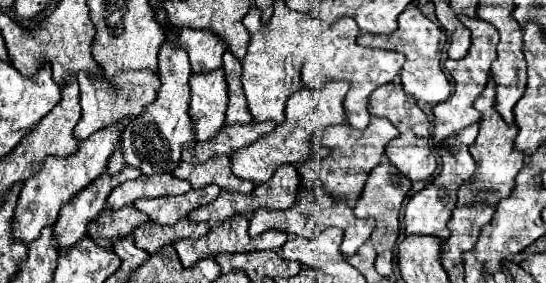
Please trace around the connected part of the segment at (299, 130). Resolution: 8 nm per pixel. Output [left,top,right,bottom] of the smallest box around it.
[231,81,349,185]

